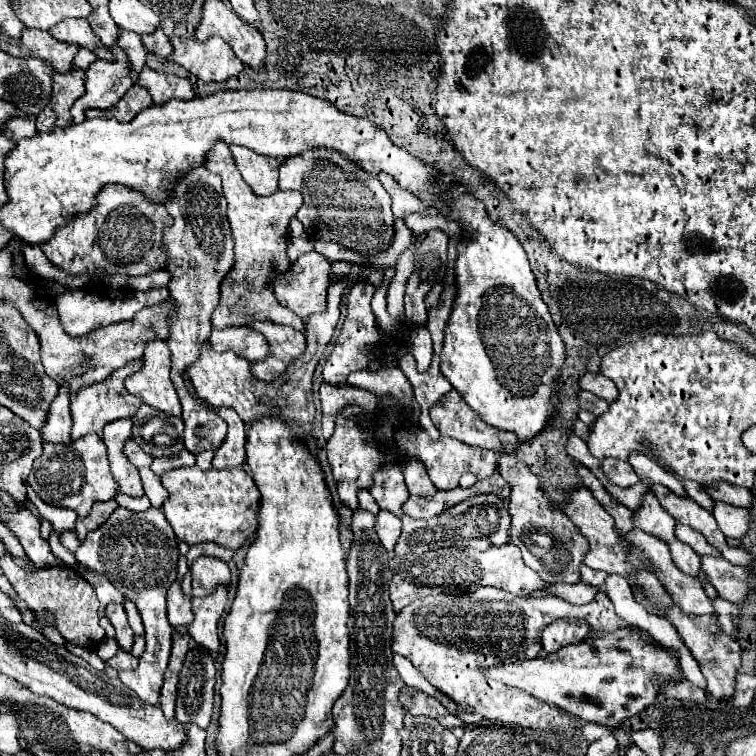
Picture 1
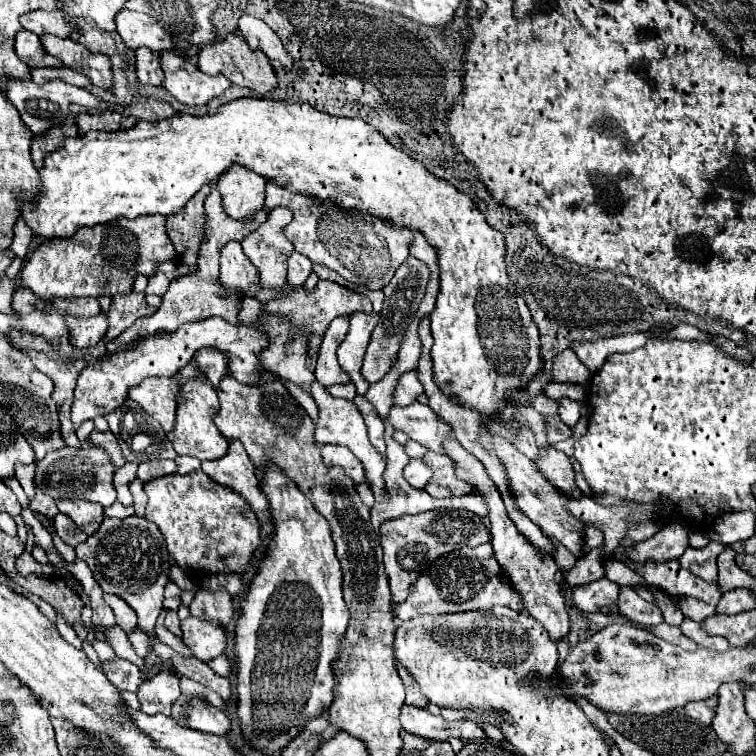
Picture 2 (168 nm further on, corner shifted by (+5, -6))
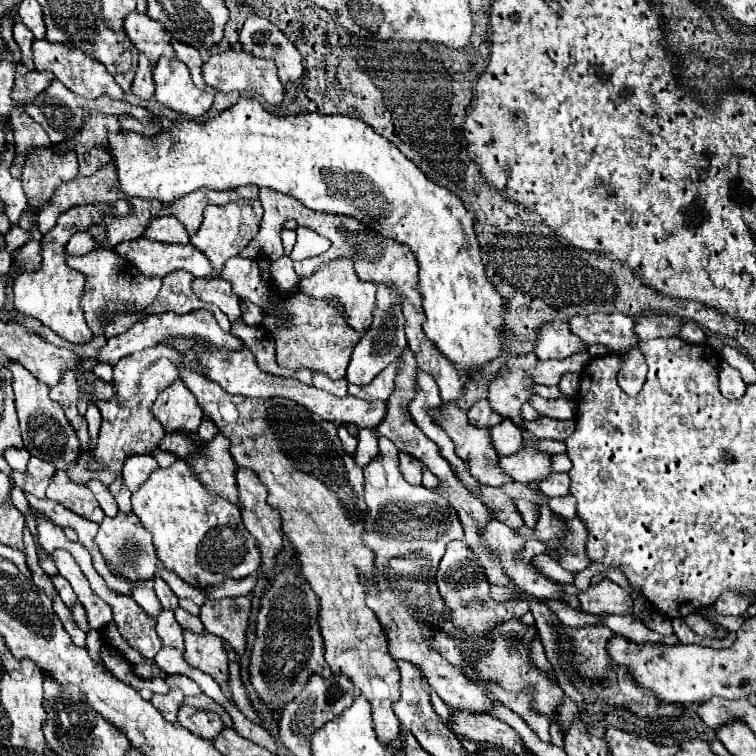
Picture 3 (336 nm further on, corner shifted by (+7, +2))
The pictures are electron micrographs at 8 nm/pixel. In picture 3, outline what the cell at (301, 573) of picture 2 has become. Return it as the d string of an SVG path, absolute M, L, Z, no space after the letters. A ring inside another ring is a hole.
M285 569L269 581L269 587L261 597L261 607L257 611L255 643L249 657L249 681L259 701L273 715L281 715L285 705L305 689L311 675L319 673L327 679L331 677L331 669L325 665L323 659L323 637L321 637L321 627L317 625L317 615L319 615L319 597L313 593L309 581L301 575L299 569Z

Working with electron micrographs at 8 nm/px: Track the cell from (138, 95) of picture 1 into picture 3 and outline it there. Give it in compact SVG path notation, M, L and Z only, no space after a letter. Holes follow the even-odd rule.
M91 111L85 117L85 123L81 131L75 133L69 145L63 145L61 149L75 149L79 157L79 175L93 175L97 169L109 163L109 153L105 153L105 141L109 129L111 133L117 133L121 129L117 115L103 115L97 111Z

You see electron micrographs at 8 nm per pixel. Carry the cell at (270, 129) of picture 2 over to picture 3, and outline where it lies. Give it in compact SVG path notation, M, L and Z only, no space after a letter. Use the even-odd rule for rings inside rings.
M243 95L235 105L205 123L179 121L173 123L171 129L163 129L153 137L119 131L111 133L107 141L111 163L117 169L115 187L129 199L139 197L173 203L199 187L223 191L229 187L257 185L291 195L313 211L355 217L369 229L375 229L375 233L409 245L419 261L419 291L423 295L427 317L423 331L429 341L433 341L443 357L463 373L483 367L503 353L505 337L509 337L503 329L509 307L485 275L481 245L473 229L473 213L465 209L455 193L429 181L411 159L407 159L389 139L375 133L365 121L349 115L325 115L317 111L293 115L275 113L265 109L259 99Z

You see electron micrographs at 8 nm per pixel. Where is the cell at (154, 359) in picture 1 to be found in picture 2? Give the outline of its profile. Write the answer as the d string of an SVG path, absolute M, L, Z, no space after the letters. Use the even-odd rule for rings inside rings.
M149 377L141 385L129 389L129 397L139 403L139 407L151 415L165 433L175 425L175 393L179 393L179 383L173 377Z

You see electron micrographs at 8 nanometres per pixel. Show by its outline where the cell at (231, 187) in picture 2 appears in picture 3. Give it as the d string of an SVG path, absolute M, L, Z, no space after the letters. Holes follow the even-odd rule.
M237 199L227 205L209 203L203 211L203 223L201 223L199 231L191 237L191 243L197 249L205 251L205 255L213 261L213 265L217 269L221 269L221 265L229 257L241 253L241 249L245 249L245 245L257 235L261 213L263 213L263 207L261 207L259 199Z

